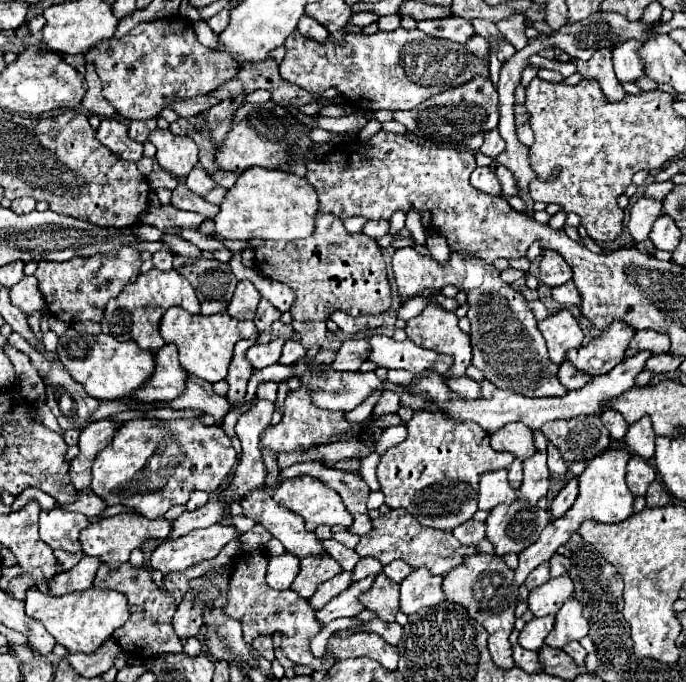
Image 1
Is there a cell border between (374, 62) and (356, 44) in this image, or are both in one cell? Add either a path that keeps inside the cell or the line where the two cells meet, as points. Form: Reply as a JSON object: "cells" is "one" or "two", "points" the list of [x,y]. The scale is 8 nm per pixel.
{"cells":"one","points":[[360,59]]}

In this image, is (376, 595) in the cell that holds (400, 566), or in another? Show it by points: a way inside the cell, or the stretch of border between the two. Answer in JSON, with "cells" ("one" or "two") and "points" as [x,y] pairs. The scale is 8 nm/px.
{"cells":"two","points":[[383,572],[390,579],[392,579],[392,581],[395,581],[399,584]]}

